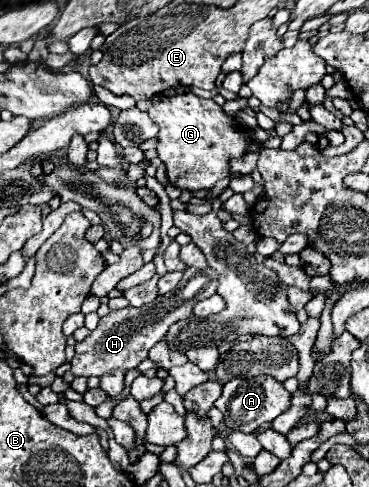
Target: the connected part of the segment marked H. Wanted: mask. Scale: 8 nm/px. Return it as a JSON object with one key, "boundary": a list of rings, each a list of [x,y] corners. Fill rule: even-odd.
{"boundary":[[[206,268],[206,272],[202,274],[200,280],[204,280],[202,288],[198,294],[194,294],[192,298],[186,298],[182,300],[180,298],[180,290],[182,286],[178,286],[176,290],[172,290],[170,294],[164,294],[164,296],[158,296],[152,304],[144,304],[144,308],[134,308],[134,306],[128,306],[124,310],[116,310],[116,312],[110,312],[108,316],[100,318],[98,322],[98,328],[90,332],[90,336],[82,342],[76,342],[76,356],[72,358],[72,372],[74,376],[102,376],[114,368],[120,368],[120,370],[130,370],[130,368],[136,368],[146,356],[148,356],[148,350],[160,342],[166,334],[166,330],[178,322],[178,320],[184,320],[192,314],[192,308],[196,306],[196,302],[204,300],[204,298],[210,298],[212,294],[216,294],[216,272],[212,268]]]}

